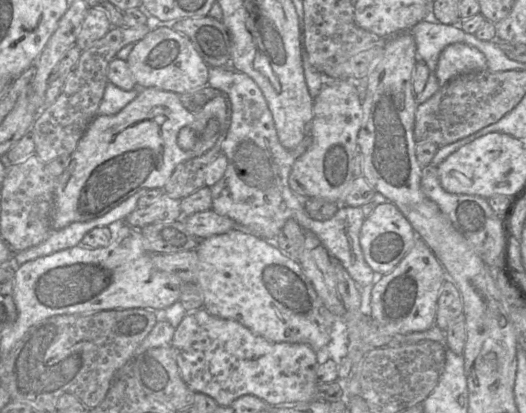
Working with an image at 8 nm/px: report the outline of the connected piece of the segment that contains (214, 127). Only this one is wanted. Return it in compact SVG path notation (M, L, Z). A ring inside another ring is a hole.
M145 87L139 88L136 98L118 113L97 115L70 155L68 167L59 177L54 178L55 193L51 220L53 229L59 230L73 222L100 217L142 189L163 188L178 164L202 155L216 143L227 114L230 126L230 106L227 95L221 95L209 101L200 110L191 112L184 107L179 94ZM185 127L198 135L196 144L191 149L183 149L178 143L179 134Z

